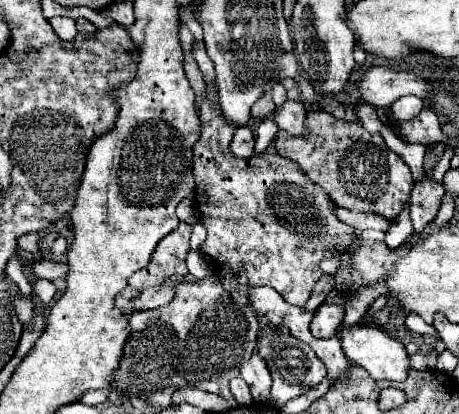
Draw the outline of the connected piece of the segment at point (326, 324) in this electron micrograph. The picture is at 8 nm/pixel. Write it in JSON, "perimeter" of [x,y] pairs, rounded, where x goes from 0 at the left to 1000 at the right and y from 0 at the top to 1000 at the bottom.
{"perimeter":[[[702,732],[684,756],[684,775],[675,780],[675,800],[684,814],[697,814],[697,819],[728,814],[745,771],[749,771],[749,737]]]}

